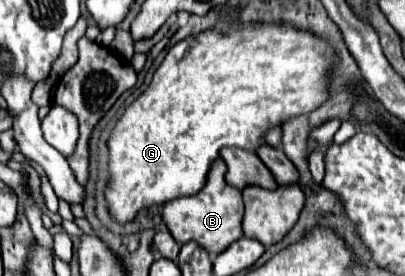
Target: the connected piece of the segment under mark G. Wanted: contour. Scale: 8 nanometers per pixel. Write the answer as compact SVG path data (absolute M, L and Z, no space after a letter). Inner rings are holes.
M218 22L212 30L172 46L150 86L126 108L106 142L110 180L104 188L104 198L112 220L128 224L140 210L152 204L198 194L206 182L210 164L224 146L256 150L264 142L268 128L316 110L328 98L328 70L336 60L326 40L282 24L240 26Z

